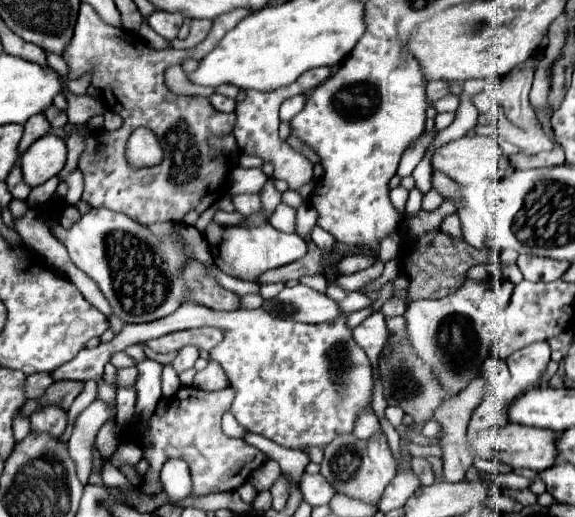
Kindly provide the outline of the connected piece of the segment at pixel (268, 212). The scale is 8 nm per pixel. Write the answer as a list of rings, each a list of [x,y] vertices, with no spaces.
[[[268,180],[268,182],[264,184],[264,188],[260,190],[260,200],[262,200],[260,212],[246,216],[246,220],[244,220],[240,226],[250,228],[250,226],[260,226],[260,224],[264,224],[264,222],[270,220],[270,216],[274,214],[276,206],[280,204],[280,192],[274,188],[272,180]]]

